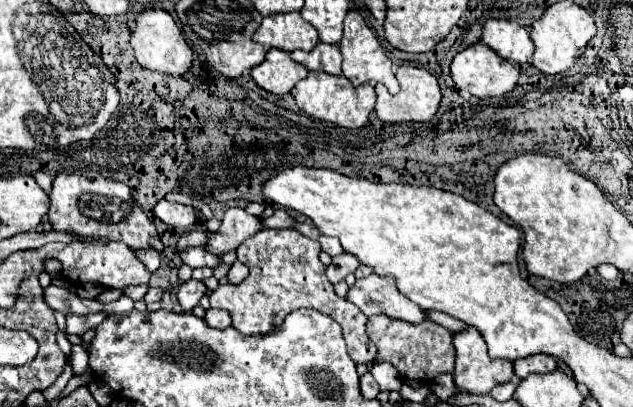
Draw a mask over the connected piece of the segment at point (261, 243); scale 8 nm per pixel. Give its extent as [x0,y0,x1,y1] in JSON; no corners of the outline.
[209,229,377,365]

